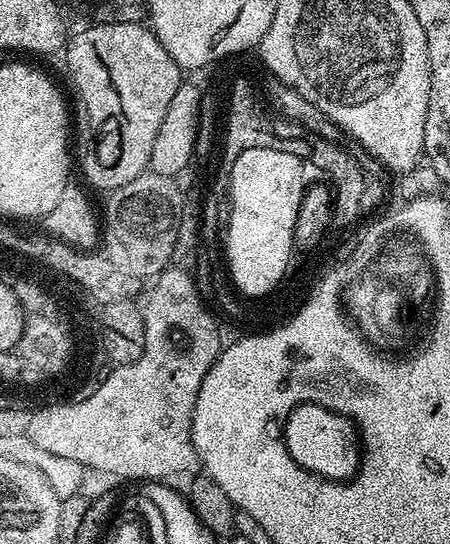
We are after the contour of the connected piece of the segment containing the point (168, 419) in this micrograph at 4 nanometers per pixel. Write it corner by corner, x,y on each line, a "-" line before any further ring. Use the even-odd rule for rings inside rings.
169,267
155,278
154,285
156,290
150,293
145,307
148,313
148,350
144,359
138,365
121,369
84,405
38,410
35,424
26,427
26,433
38,447
65,459
77,460
82,465
88,461
92,471
115,470
129,482
147,483
157,479
172,479
177,475
191,474
195,470
192,468
197,468
198,458
192,442
192,411
196,407
202,381
220,356
222,342
216,330
217,318
201,300
189,270

